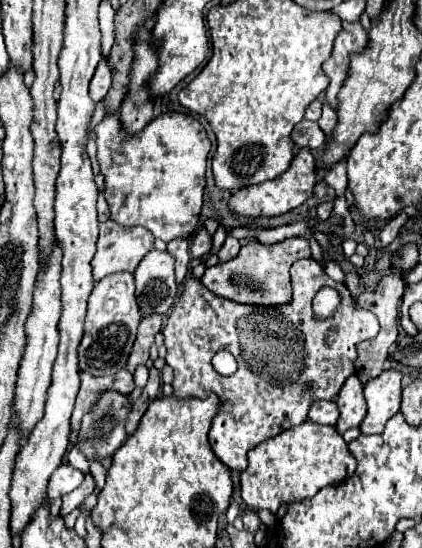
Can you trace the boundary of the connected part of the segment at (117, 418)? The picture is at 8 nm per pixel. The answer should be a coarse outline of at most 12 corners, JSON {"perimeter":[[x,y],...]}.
{"perimeter":[[106,392],[80,428],[88,460],[126,440],[128,396]]}

